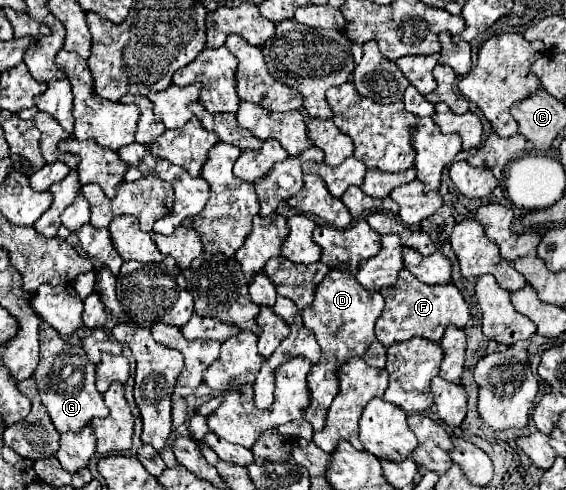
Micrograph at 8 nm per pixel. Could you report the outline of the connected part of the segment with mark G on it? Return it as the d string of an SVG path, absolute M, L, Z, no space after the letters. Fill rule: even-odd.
M41 318L39 326L39 342L41 342L41 360L35 370L37 388L41 394L41 402L45 404L57 432L79 432L83 426L89 424L91 418L107 416L109 408L103 402L103 394L95 388L95 364L87 360L87 354L81 346L71 346L59 338L59 334ZM73 364L75 372L69 378L61 378L63 366Z

